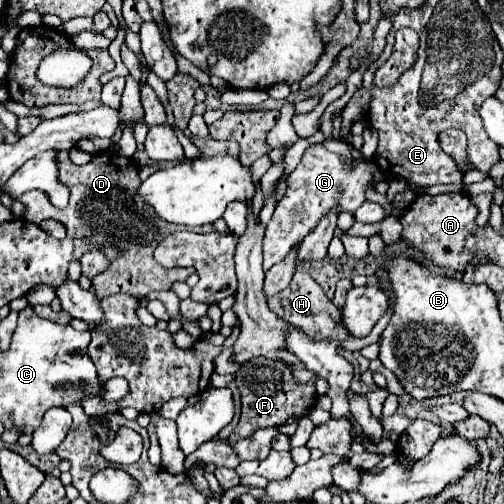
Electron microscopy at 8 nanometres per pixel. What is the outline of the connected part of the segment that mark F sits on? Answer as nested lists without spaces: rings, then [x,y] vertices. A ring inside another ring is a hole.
[[[255,357],[243,363],[241,369],[235,373],[235,383],[241,393],[241,419],[229,435],[229,441],[233,443],[251,437],[257,429],[281,427],[291,415],[305,415],[317,397],[313,381],[297,383],[285,363],[269,357]]]

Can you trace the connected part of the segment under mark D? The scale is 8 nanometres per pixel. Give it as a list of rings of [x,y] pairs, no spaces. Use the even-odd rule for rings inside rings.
[[[59,150],[57,166],[61,183],[71,189],[71,199],[65,211],[55,209],[43,191],[23,193],[17,199],[25,205],[23,217],[31,223],[39,225],[45,219],[55,219],[67,227],[67,237],[87,237],[89,243],[113,243],[115,247],[119,247],[121,255],[113,259],[113,265],[107,269],[107,273],[93,277],[97,299],[103,299],[113,293],[145,297],[151,291],[169,291],[173,283],[187,279],[191,269],[175,269],[175,273],[171,273],[171,269],[161,267],[153,259],[153,249],[157,247],[159,239],[173,233],[175,225],[161,221],[155,215],[153,207],[147,205],[137,193],[141,179],[137,171],[139,167],[133,159],[119,153],[97,153],[89,163],[75,165],[67,150]]]

